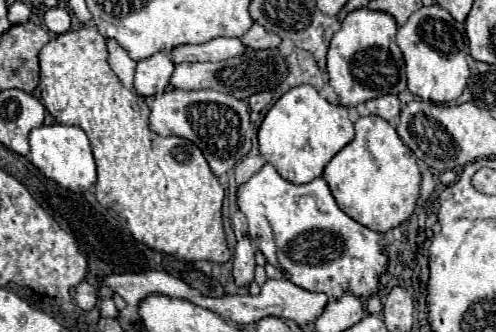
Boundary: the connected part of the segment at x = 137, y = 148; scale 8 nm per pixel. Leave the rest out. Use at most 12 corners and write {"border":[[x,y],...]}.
{"border":[[96,27],[40,51],[40,93],[88,135],[94,195],[134,239],[226,263],[224,189],[148,127]]}

